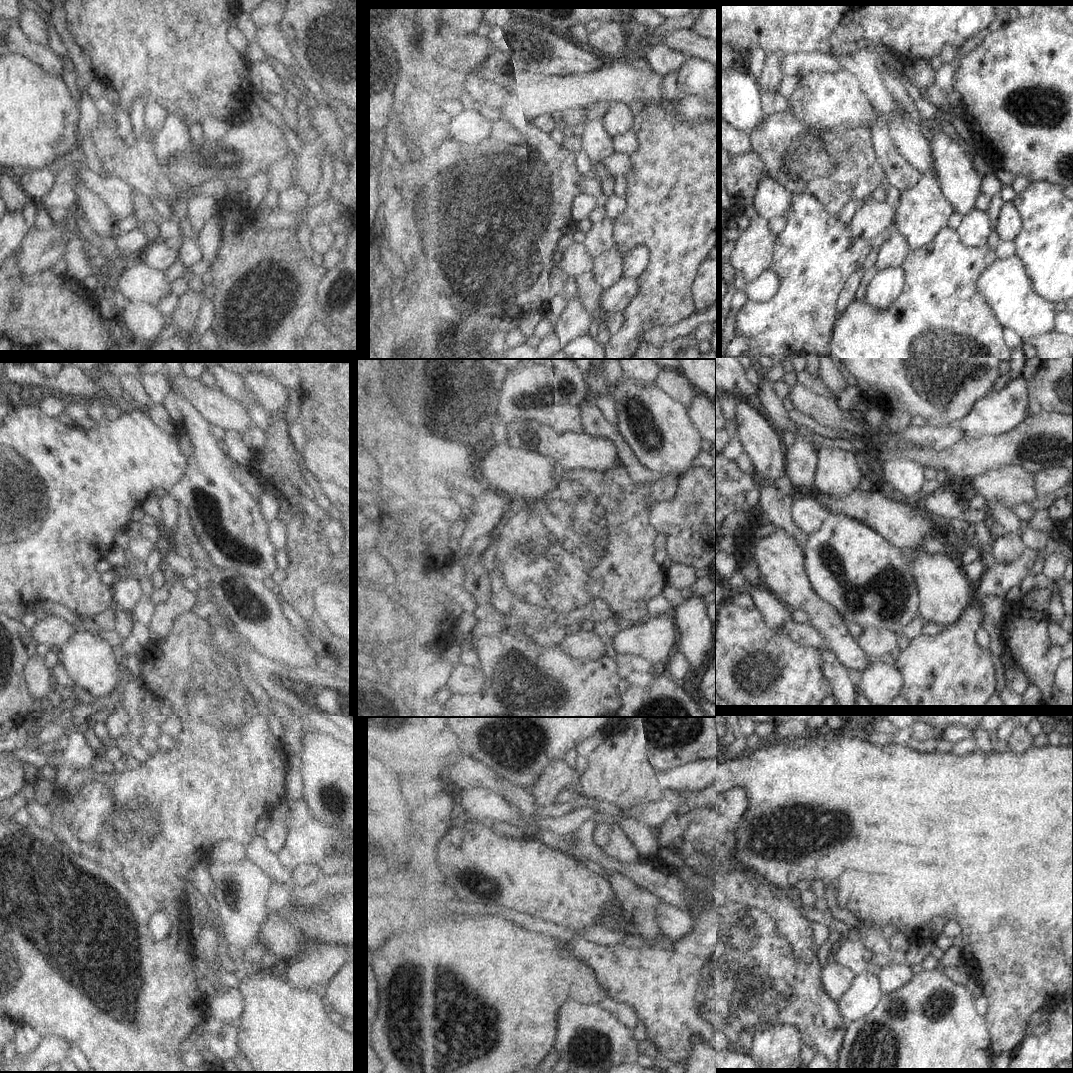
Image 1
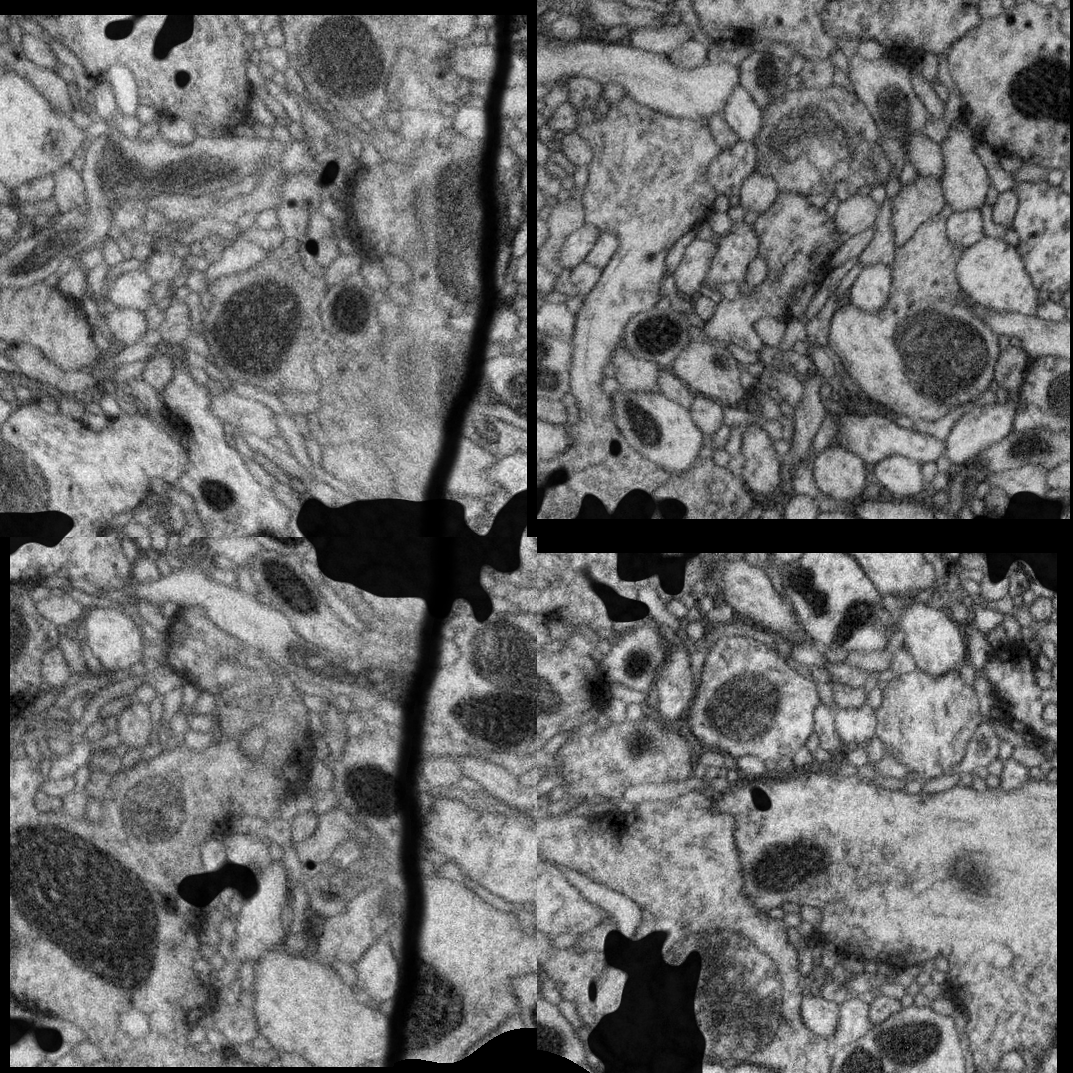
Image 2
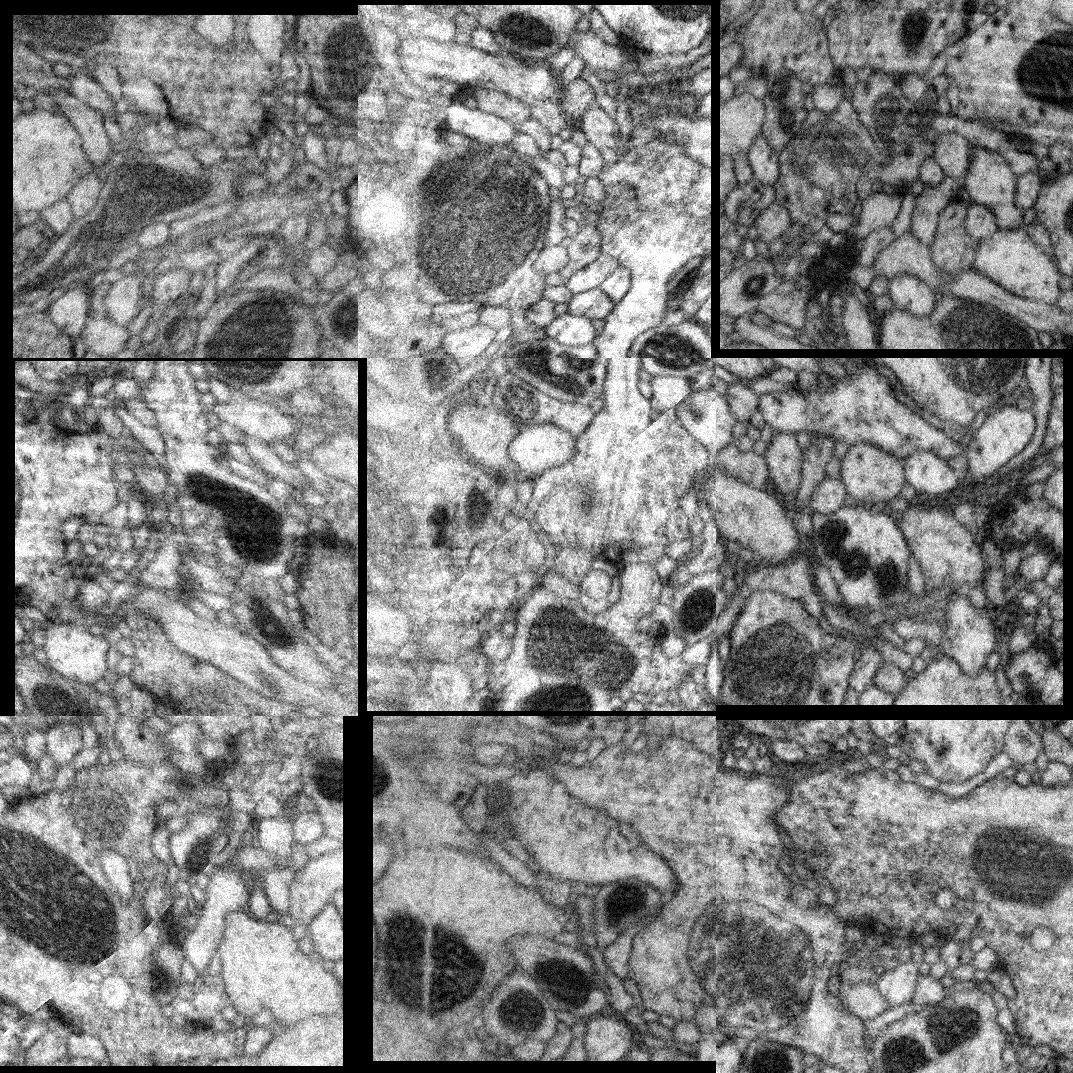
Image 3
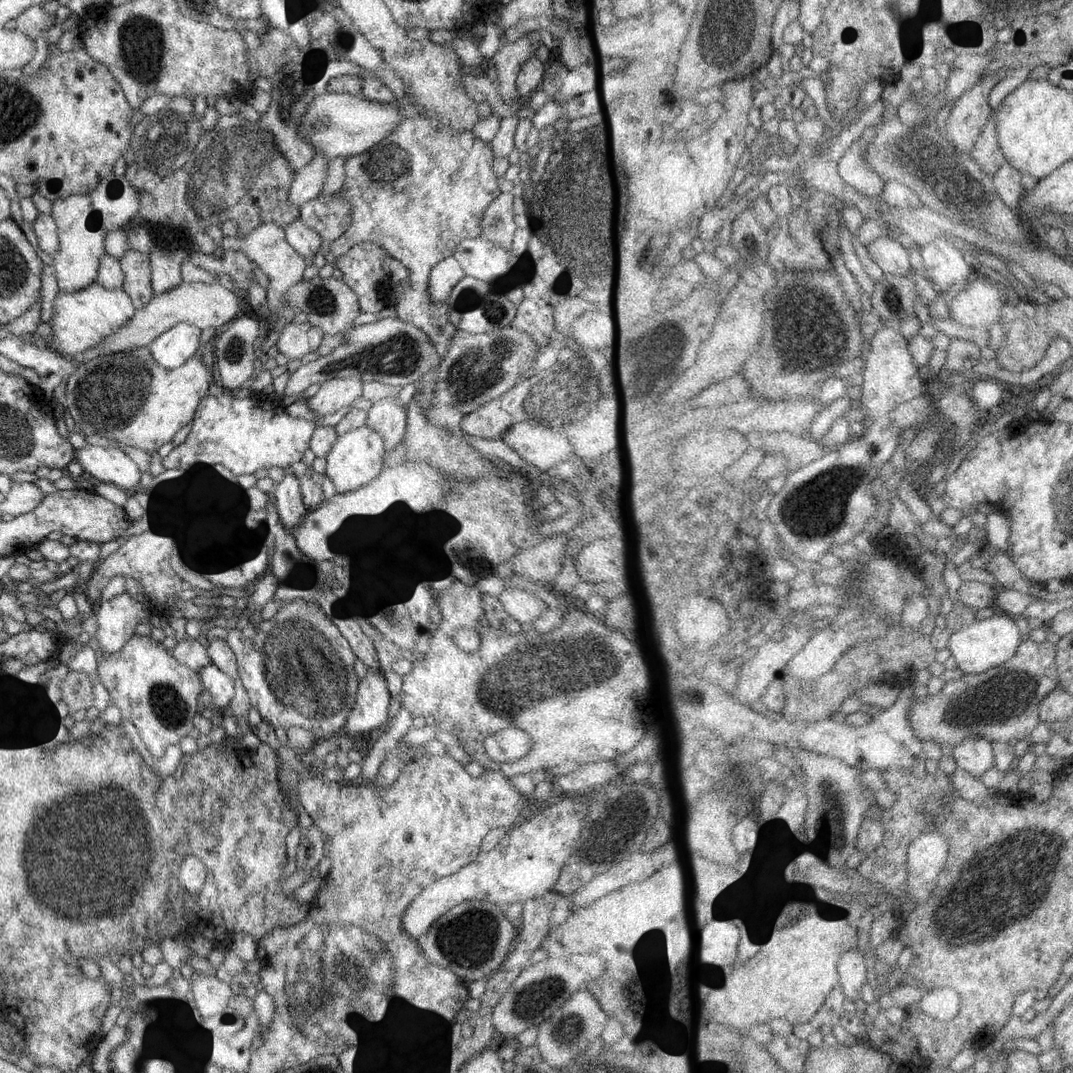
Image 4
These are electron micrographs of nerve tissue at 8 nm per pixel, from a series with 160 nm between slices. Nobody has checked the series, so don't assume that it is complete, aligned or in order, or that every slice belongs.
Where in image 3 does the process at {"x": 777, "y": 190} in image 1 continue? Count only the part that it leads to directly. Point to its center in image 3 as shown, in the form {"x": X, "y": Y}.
{"x": 775, "y": 220}

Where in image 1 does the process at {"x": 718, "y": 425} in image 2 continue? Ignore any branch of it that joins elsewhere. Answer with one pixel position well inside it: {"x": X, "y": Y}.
{"x": 705, "y": 412}

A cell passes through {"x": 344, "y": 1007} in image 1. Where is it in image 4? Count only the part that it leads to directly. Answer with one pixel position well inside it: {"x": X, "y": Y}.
{"x": 715, "y": 949}

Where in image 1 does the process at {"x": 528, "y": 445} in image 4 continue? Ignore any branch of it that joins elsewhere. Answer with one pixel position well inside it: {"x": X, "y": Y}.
{"x": 573, "y": 450}

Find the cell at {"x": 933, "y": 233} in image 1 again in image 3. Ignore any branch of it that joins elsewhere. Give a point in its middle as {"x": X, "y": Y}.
{"x": 928, "y": 208}

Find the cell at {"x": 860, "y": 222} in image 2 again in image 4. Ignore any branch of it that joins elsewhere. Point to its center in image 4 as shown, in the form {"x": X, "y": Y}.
{"x": 263, "y": 245}

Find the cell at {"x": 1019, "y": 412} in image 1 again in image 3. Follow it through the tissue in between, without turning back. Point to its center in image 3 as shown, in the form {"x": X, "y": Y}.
{"x": 998, "y": 439}

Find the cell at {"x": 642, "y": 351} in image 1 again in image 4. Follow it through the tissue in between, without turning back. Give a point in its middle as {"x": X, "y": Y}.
{"x": 386, "y": 416}

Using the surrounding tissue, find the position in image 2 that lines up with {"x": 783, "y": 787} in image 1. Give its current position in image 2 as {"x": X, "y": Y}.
{"x": 763, "y": 819}

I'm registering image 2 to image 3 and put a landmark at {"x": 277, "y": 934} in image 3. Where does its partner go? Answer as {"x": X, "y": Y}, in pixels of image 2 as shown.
{"x": 310, "y": 965}

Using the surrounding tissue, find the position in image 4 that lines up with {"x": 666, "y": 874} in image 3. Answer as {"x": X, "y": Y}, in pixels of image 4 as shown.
{"x": 428, "y": 905}

